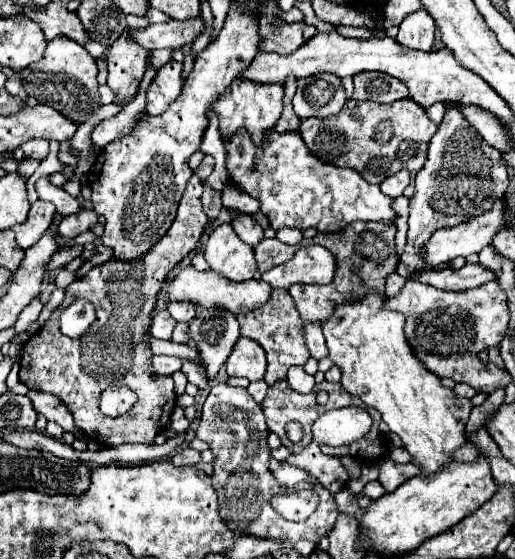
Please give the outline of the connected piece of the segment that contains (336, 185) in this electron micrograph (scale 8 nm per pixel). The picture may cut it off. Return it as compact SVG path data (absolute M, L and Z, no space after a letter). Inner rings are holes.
M240 128L236 136L224 138L228 178L252 198L258 198L260 212L274 230L280 228L316 228L336 232L354 220L396 220L390 208L392 198L384 196L376 184L368 184L356 170L324 164L308 152L298 132L268 132L264 148L256 148L248 132Z

